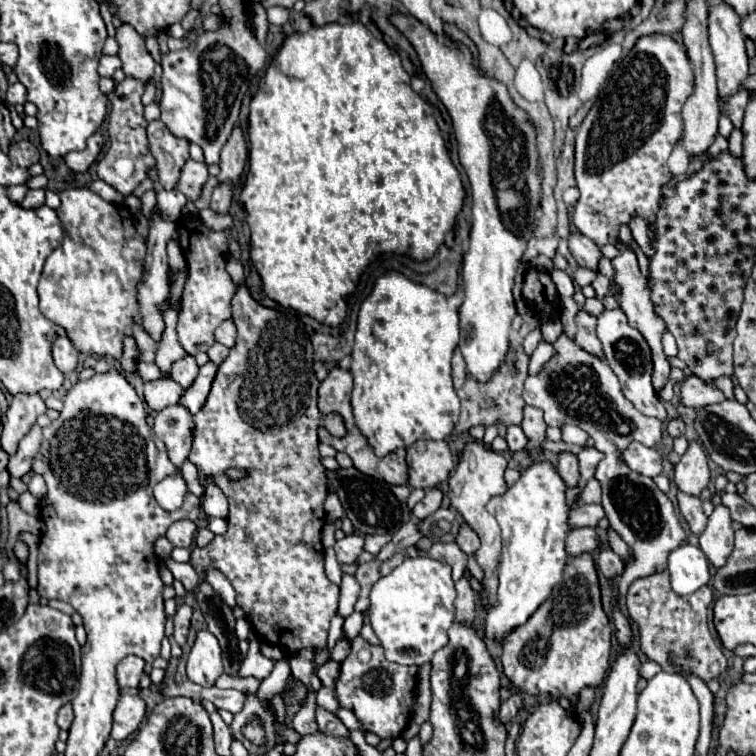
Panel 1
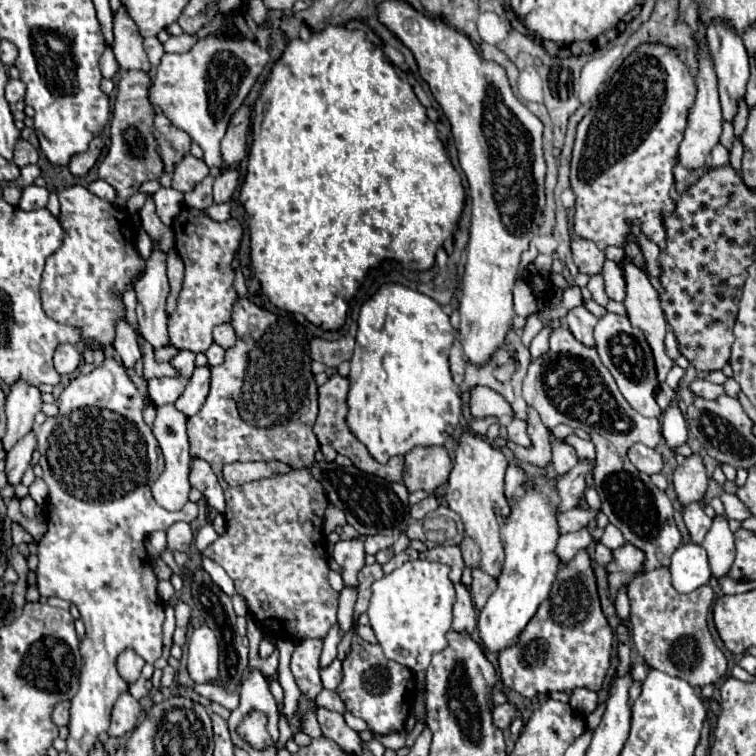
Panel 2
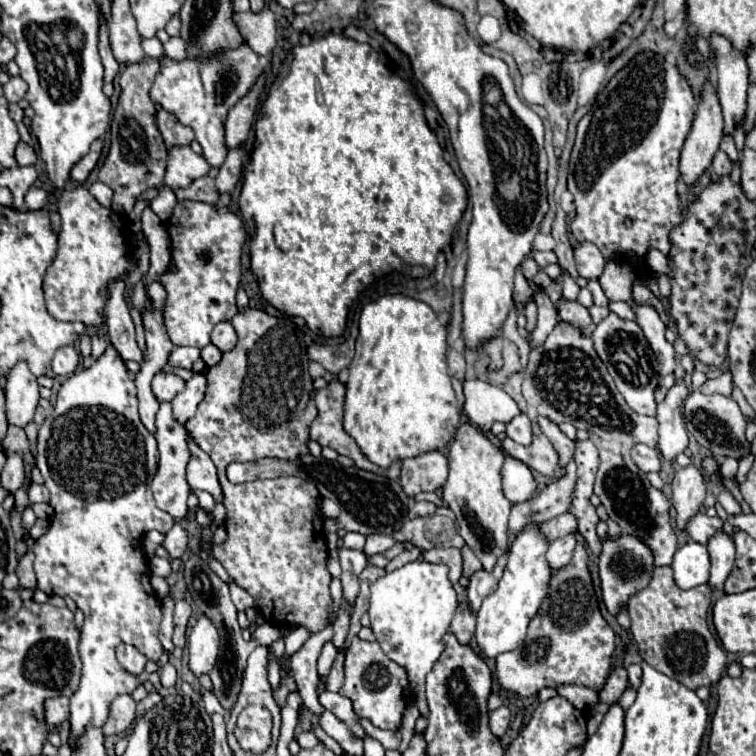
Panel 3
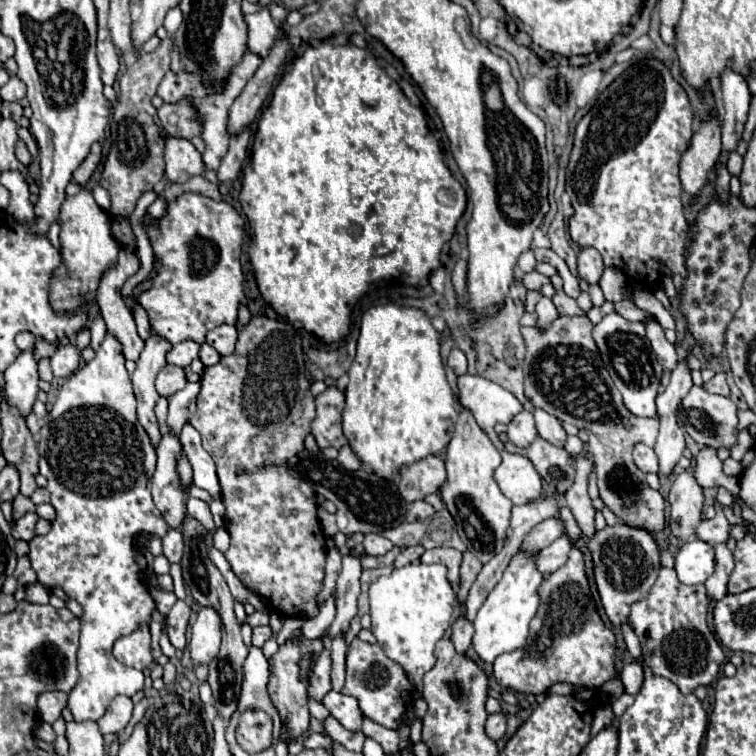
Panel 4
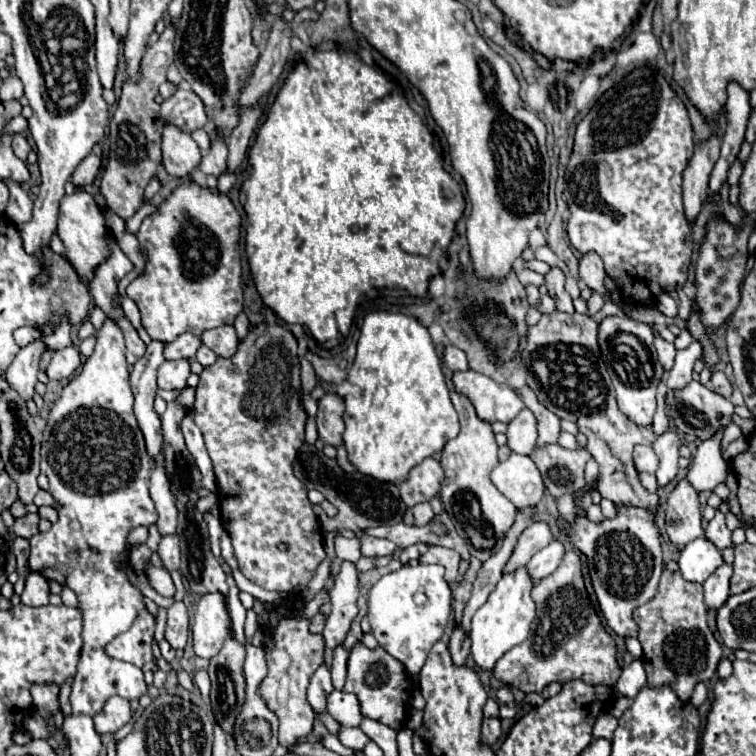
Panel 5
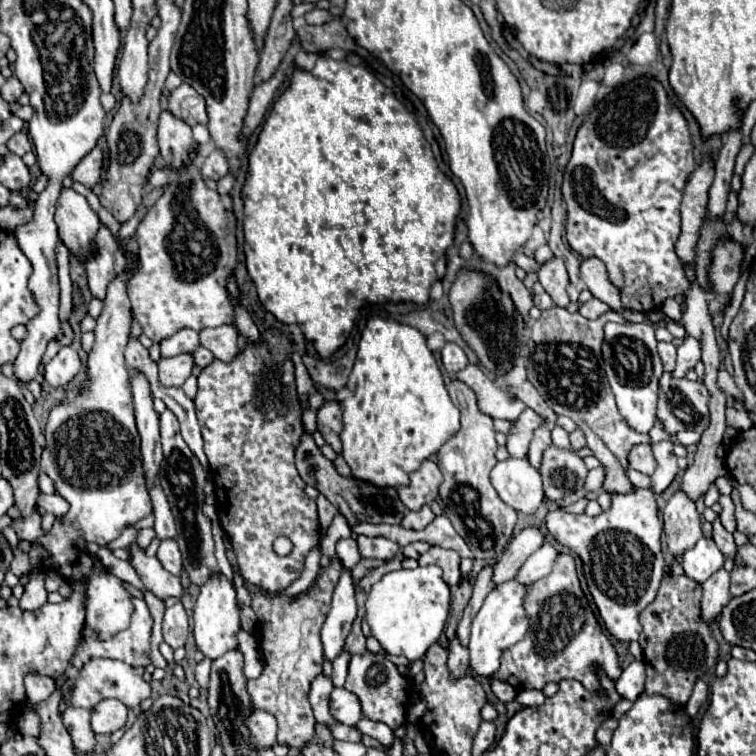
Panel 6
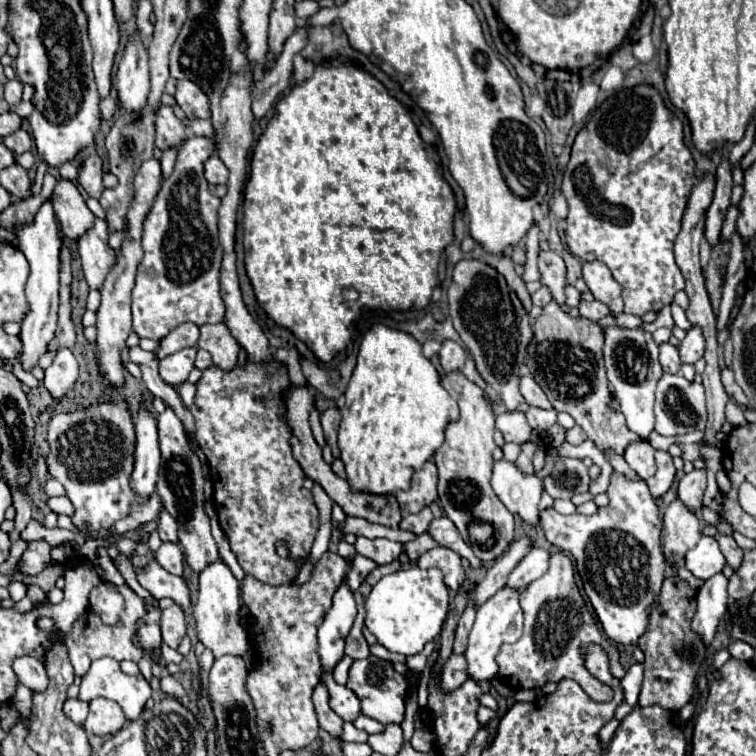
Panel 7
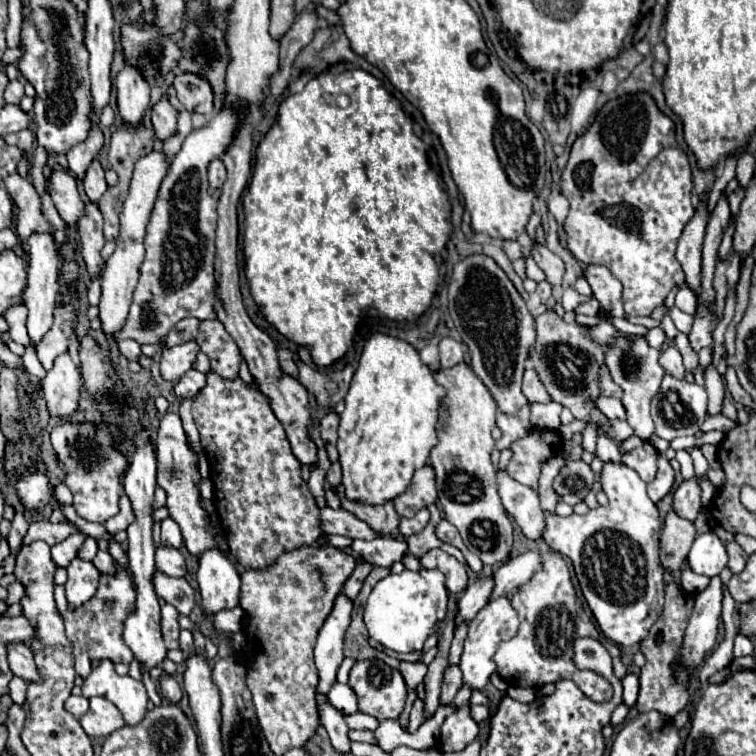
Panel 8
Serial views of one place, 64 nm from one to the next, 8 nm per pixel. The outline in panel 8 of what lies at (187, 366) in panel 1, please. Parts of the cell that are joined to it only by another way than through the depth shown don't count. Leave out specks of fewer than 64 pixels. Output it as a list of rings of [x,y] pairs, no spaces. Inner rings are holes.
[[[194,318],[180,320],[180,322],[170,330],[170,334],[166,336],[164,346],[166,346],[166,348],[172,348],[172,346],[178,346],[178,344],[184,344],[184,342],[196,340],[198,324],[200,324],[200,320],[194,320]]]

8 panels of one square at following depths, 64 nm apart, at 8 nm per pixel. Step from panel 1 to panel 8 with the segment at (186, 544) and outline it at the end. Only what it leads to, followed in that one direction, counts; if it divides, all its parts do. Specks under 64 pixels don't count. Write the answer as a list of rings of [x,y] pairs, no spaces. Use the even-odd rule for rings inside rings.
[[[158,546],[156,548],[156,568],[162,570],[168,576],[184,576],[186,574],[186,562],[178,548],[170,546]]]

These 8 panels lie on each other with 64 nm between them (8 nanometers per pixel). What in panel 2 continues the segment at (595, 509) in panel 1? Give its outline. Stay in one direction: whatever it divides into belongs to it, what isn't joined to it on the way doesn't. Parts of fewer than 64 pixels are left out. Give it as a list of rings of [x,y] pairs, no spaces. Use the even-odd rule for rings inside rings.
[[[572,508],[568,512],[562,512],[558,516],[558,526],[560,526],[560,532],[566,534],[566,532],[576,532],[576,530],[582,530],[590,524],[590,520],[594,520],[598,516],[598,510],[594,508]]]

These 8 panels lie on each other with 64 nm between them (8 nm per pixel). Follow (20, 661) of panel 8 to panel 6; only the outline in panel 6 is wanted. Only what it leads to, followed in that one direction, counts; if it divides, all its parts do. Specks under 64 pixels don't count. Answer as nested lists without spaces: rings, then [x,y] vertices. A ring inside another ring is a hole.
[[[26,676],[24,684],[26,684],[26,694],[32,708],[36,708],[36,704],[44,702],[56,690],[56,682],[48,676]]]

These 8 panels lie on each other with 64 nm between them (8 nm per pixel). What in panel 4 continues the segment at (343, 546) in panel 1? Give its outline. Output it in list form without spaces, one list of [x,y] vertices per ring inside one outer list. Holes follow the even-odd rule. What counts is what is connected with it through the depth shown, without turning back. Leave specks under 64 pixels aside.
[[[344,554],[342,556],[342,572],[336,582],[336,620],[330,626],[330,638],[334,638],[340,632],[346,632],[350,620],[354,618],[356,612],[356,598],[360,594],[360,574],[362,574],[362,564],[360,556],[354,554]]]

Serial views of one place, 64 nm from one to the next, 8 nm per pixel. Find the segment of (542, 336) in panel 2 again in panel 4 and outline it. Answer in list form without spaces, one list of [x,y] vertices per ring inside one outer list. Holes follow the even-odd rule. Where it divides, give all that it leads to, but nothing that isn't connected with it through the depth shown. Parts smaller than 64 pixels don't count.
[[[542,296],[538,300],[538,304],[536,304],[536,328],[540,332],[544,332],[556,318],[558,318],[558,310],[554,308],[552,300],[546,298],[546,296]]]

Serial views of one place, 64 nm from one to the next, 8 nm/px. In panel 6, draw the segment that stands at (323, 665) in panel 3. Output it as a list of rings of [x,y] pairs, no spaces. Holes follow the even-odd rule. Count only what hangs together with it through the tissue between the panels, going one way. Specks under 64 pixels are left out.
[[[318,674],[314,680],[312,680],[312,686],[310,686],[310,694],[308,694],[308,700],[312,704],[312,710],[314,710],[314,716],[316,716],[316,722],[322,722],[326,726],[332,726],[336,720],[330,716],[330,710],[328,710],[328,702],[330,702],[330,692],[332,692],[332,680],[324,674]]]

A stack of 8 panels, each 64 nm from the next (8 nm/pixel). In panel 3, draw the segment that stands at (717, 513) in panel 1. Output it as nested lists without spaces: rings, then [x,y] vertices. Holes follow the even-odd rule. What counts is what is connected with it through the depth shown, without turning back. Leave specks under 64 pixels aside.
[[[718,530],[710,540],[708,540],[708,554],[710,554],[710,586],[722,590],[722,584],[726,576],[730,574],[730,568],[734,566],[734,542],[732,538],[724,532]]]

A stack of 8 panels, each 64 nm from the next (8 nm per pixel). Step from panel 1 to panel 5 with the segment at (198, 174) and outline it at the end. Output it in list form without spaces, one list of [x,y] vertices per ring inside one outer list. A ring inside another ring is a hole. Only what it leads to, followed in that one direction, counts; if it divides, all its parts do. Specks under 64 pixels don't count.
[[[164,124],[162,156],[166,172],[174,178],[190,176],[194,170],[198,170],[202,158],[192,136],[186,132],[178,132],[178,128],[170,128],[170,124]]]

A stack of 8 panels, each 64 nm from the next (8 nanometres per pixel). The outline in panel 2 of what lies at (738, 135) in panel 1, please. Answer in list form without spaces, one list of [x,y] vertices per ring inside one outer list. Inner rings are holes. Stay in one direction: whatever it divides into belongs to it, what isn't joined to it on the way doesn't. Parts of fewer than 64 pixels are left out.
[[[734,138],[732,150],[730,150],[730,164],[734,166],[734,170],[740,170],[740,160],[742,160],[742,142],[740,138]]]

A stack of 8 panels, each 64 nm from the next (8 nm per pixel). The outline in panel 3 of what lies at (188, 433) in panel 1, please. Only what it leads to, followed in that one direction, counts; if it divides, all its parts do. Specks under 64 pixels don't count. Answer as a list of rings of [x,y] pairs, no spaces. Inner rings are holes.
[[[162,402],[160,410],[156,414],[156,440],[158,440],[158,450],[160,450],[160,466],[156,476],[150,482],[150,490],[154,492],[156,506],[162,508],[164,512],[172,514],[176,522],[182,522],[182,518],[188,514],[188,494],[190,486],[186,482],[186,466],[190,460],[190,450],[188,450],[188,438],[186,438],[186,428],[172,416],[172,404]]]

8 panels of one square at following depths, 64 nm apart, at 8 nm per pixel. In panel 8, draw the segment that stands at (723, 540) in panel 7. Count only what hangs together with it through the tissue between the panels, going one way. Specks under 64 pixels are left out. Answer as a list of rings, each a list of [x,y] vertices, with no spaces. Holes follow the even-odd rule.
[[[724,542],[724,546],[726,546],[726,552],[728,552],[728,568],[734,574],[742,572],[742,568],[744,568],[744,564],[748,560],[748,554],[736,542]]]

